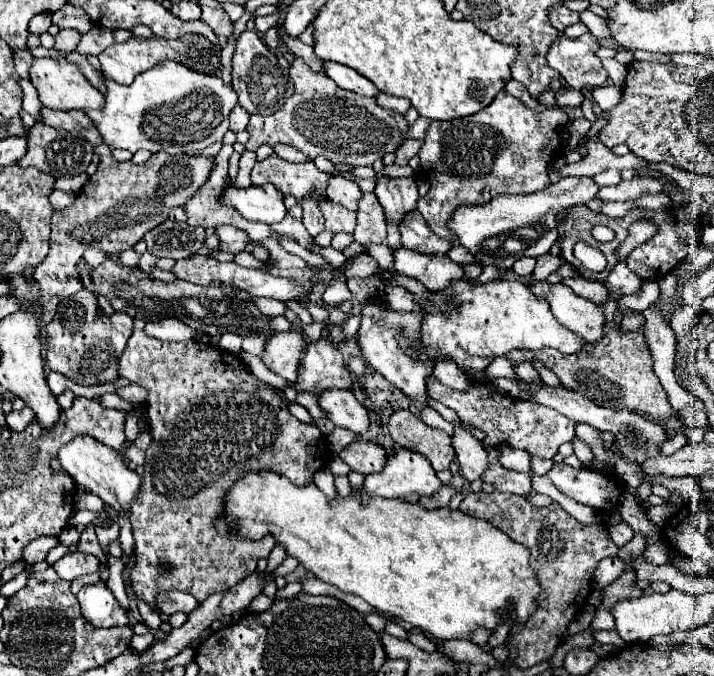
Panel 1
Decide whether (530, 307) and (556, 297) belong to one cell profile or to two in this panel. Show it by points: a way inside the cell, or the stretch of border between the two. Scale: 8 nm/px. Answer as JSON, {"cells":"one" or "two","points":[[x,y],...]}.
{"cells":"two","points":[[529,285],[530,292],[536,298],[548,303],[554,318],[562,326],[571,330],[574,334],[578,334],[588,344]]}

